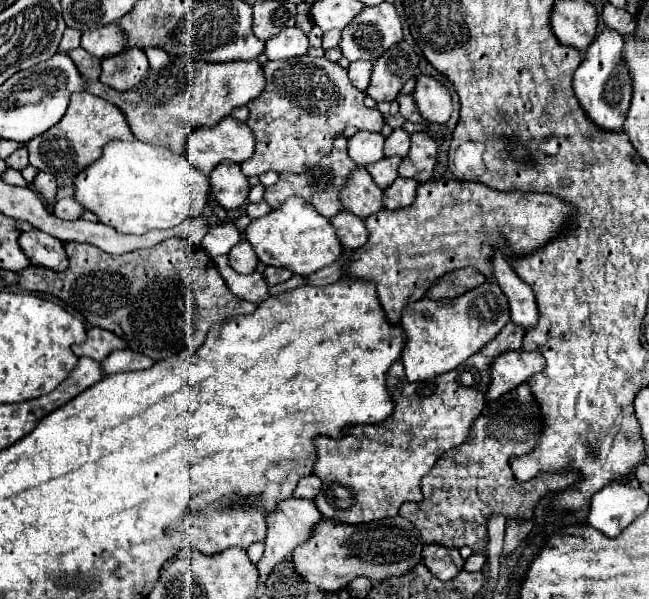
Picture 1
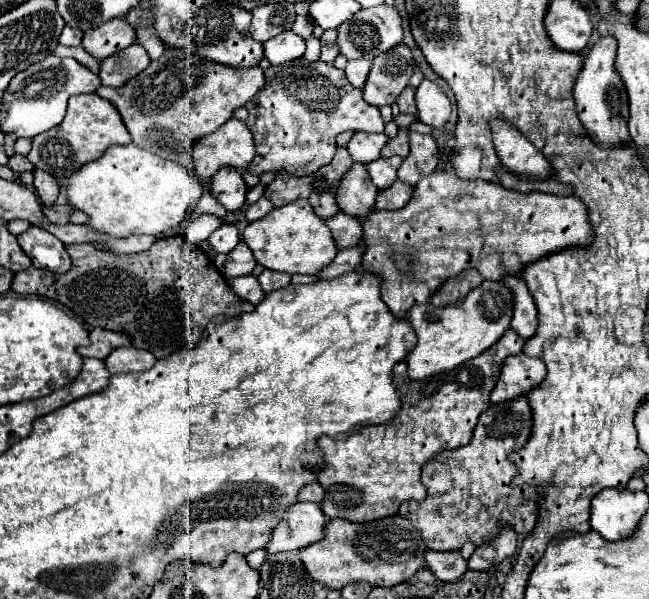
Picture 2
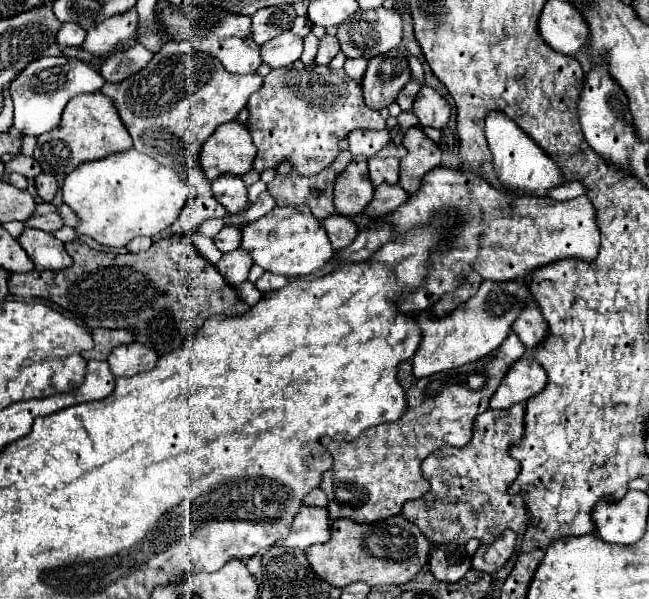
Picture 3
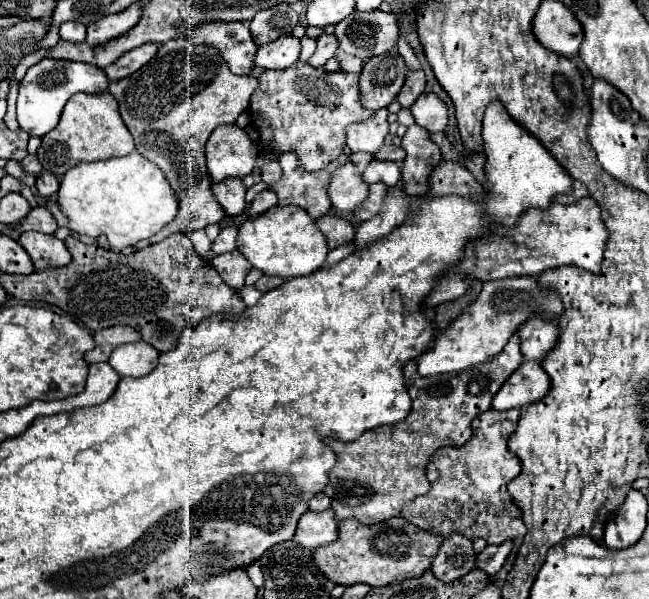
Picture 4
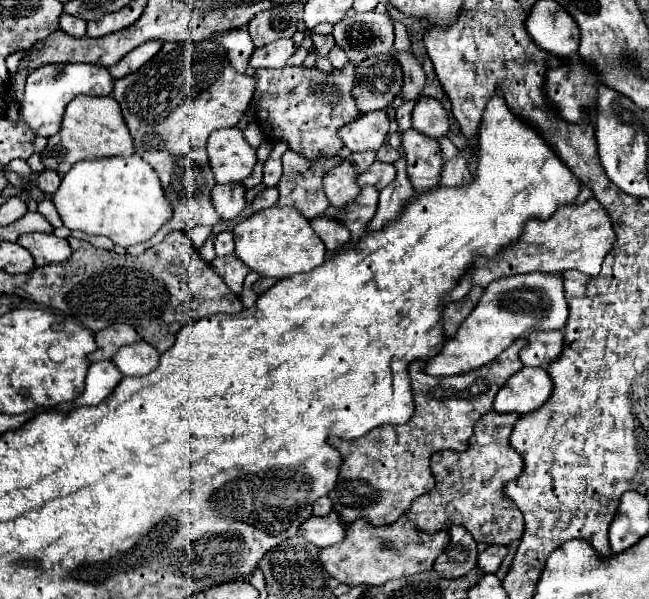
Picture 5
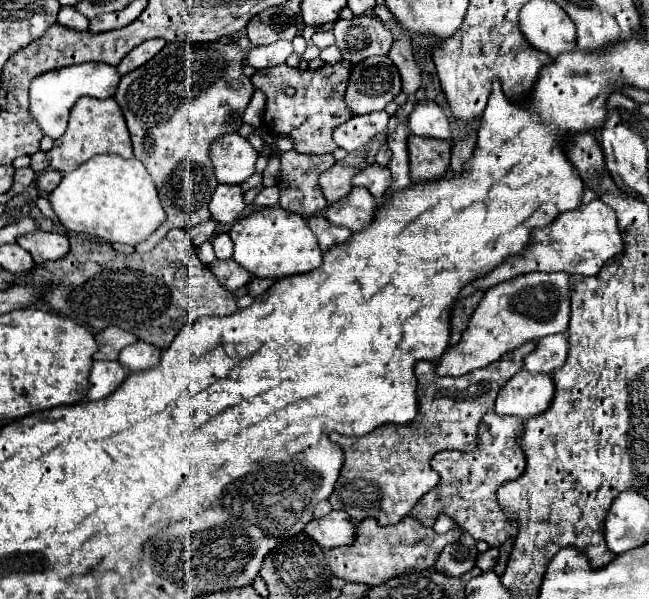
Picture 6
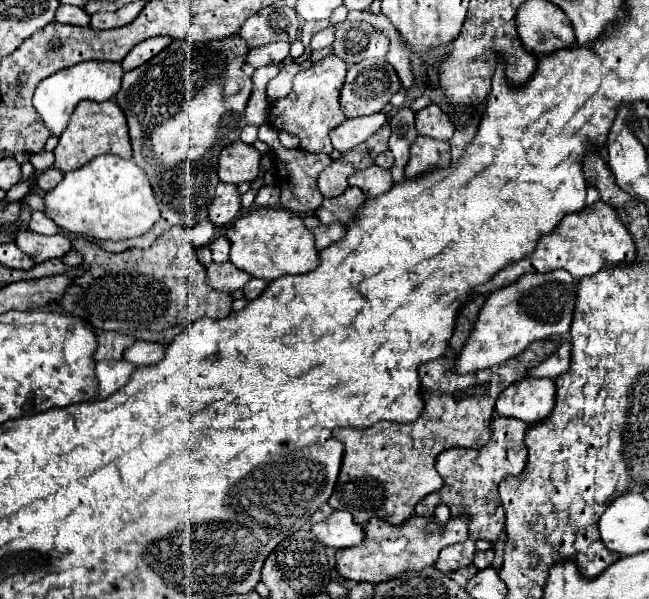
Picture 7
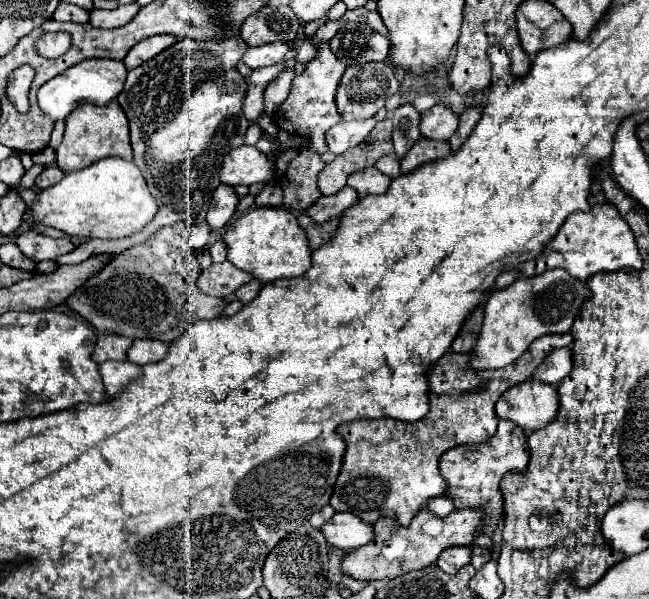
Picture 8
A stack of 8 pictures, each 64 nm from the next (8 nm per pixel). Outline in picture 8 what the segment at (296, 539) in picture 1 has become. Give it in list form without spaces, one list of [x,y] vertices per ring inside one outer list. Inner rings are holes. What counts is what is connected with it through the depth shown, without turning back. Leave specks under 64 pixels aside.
[[[336,512],[328,524],[322,526],[322,534],[328,544],[340,550],[354,550],[370,540],[374,540],[374,526],[358,520],[358,516],[350,512]]]

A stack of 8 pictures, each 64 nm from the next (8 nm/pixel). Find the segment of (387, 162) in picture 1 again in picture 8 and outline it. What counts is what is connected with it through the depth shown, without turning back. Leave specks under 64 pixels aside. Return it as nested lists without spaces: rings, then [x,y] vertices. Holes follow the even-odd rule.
[[[370,166],[370,168],[364,168],[360,172],[350,174],[348,186],[354,188],[360,198],[364,198],[368,194],[382,194],[382,192],[386,192],[386,188],[390,186],[390,178],[386,174],[382,174],[378,168]]]

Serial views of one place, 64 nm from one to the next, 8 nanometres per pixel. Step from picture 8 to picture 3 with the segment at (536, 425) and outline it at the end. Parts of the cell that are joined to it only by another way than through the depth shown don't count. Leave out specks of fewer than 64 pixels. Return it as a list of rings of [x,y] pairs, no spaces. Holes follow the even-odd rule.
[[[522,358],[510,372],[506,374],[506,380],[498,386],[496,394],[490,400],[490,408],[510,408],[518,402],[526,402],[528,398],[540,394],[548,382],[548,376],[544,368],[532,360],[532,358]]]

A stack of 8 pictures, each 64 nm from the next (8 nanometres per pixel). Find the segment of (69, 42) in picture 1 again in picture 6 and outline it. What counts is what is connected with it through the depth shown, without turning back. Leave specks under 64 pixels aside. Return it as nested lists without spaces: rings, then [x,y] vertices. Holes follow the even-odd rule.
[[[62,6],[58,12],[58,24],[74,30],[88,30],[88,18],[82,16],[76,6]]]

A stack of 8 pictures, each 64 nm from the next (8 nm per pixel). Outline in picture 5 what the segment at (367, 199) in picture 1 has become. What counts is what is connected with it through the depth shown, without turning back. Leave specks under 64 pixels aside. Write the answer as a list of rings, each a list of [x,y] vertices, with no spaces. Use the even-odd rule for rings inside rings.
[[[350,154],[324,174],[324,194],[334,208],[344,208],[346,204],[350,204],[350,200],[354,200],[354,196],[358,196],[360,186],[356,184],[356,178],[368,168],[368,164],[370,160],[366,158],[366,154]]]

